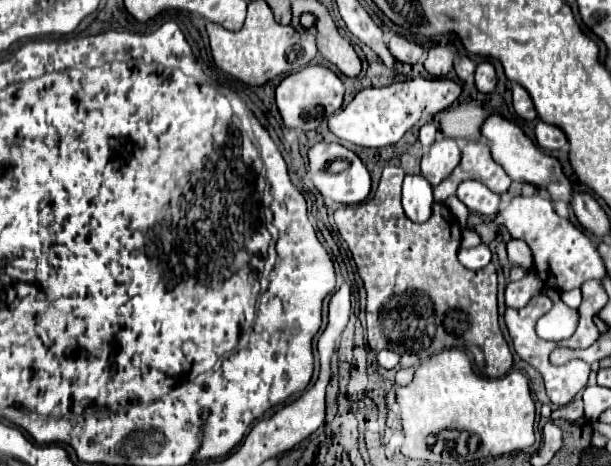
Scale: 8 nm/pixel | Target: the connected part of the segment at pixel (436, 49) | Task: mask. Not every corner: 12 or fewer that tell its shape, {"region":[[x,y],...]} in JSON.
{"region":[[432,46],[424,68],[434,78],[452,70],[454,50]]}

